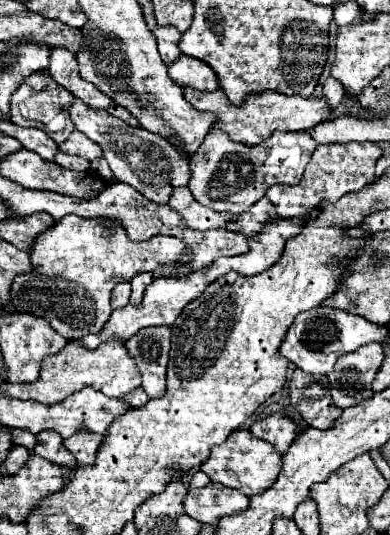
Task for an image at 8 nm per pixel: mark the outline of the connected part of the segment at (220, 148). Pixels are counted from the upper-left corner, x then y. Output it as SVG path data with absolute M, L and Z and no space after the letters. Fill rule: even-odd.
M213 129L199 145L197 153L189 159L191 179L187 187L193 197L205 207L243 213L255 201L259 201L271 185L297 185L315 147L317 143L313 137L309 137L307 131L277 131L273 145L241 145L235 143L227 133Z

